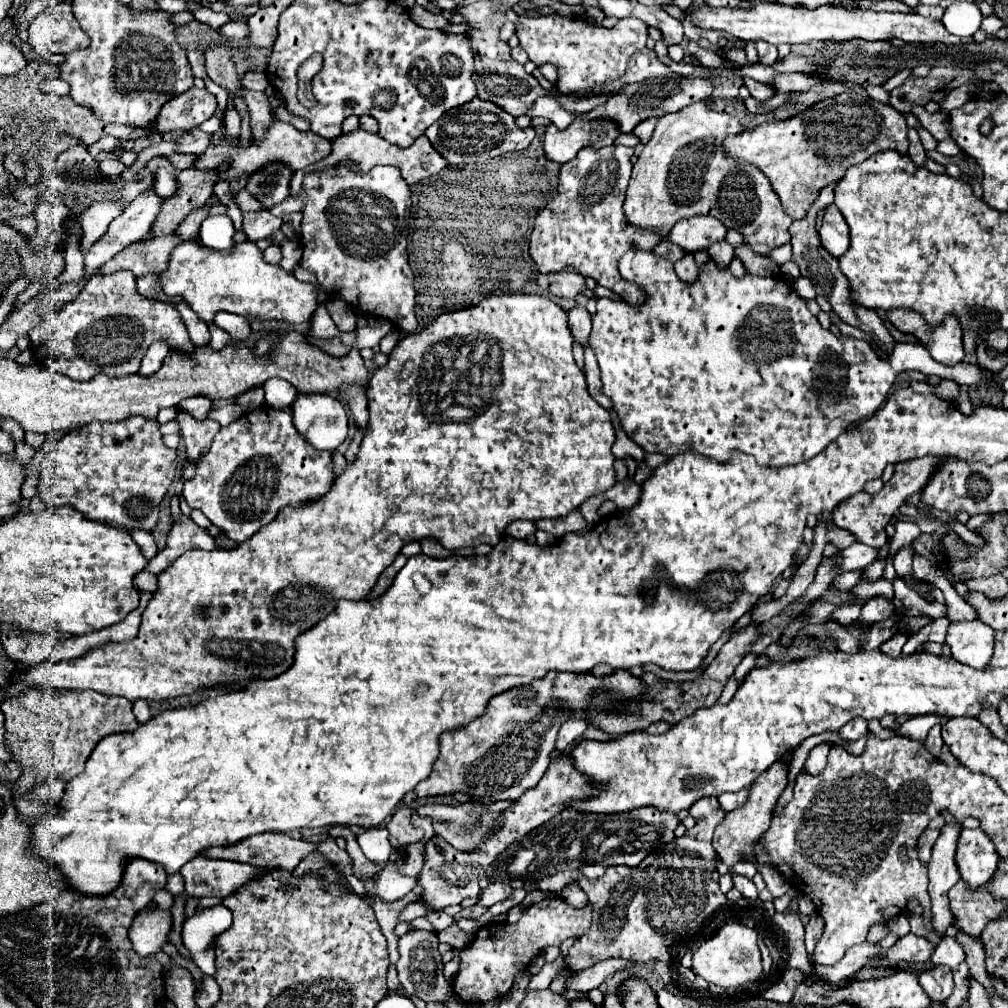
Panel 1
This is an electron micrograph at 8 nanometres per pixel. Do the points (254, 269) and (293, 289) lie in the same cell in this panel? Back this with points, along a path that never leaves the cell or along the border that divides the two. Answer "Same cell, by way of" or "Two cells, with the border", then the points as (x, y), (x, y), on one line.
Same cell, by way of (254, 278)

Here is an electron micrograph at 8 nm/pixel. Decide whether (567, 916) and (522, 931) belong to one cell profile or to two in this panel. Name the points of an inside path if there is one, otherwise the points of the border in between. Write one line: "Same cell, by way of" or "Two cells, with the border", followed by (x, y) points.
Same cell, by way of (544, 919)

